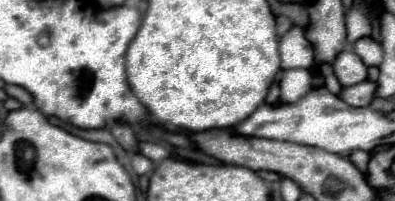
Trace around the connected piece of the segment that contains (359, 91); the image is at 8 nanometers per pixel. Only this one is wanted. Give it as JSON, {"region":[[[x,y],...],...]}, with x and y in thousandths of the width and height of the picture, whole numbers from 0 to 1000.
{"region":[[[927,393],[927,403],[916,403],[911,423],[871,433],[866,463],[861,463],[861,483],[866,483],[881,522],[891,522],[891,532],[932,532],[932,522],[942,512],[942,493],[947,493],[952,433],[957,433],[957,413]]]}

